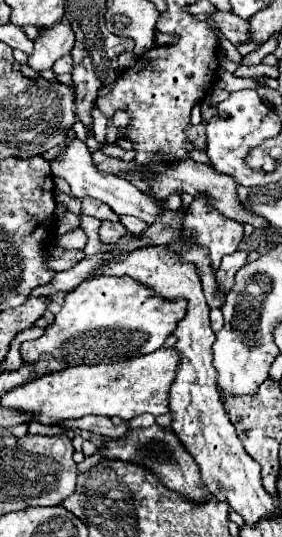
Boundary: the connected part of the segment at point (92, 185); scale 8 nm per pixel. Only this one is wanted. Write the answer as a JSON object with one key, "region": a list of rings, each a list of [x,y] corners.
{"region":[[[66,138],[64,140],[64,150],[62,154],[58,154],[54,160],[50,160],[50,168],[52,168],[52,176],[58,176],[58,178],[64,178],[70,188],[72,188],[72,194],[78,196],[78,198],[84,198],[84,196],[90,196],[90,198],[98,198],[102,202],[106,202],[118,216],[120,214],[128,214],[128,216],[136,216],[148,224],[154,224],[154,220],[158,218],[158,214],[162,212],[158,208],[158,202],[154,198],[148,198],[144,192],[140,192],[134,184],[130,184],[128,180],[120,178],[120,176],[114,176],[114,174],[106,174],[106,172],[100,172],[92,160],[92,154],[88,150],[88,146],[80,140],[80,138]]]}

